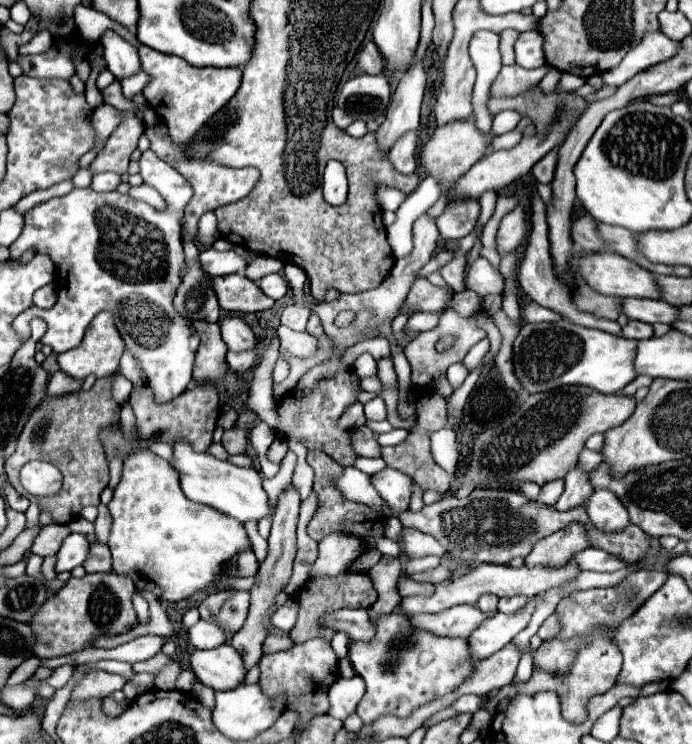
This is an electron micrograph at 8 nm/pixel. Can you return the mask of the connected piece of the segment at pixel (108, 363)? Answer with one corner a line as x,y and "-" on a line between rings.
101,311
89,323
85,339
81,341
81,345
71,349
71,351
59,353
57,361
59,361
61,371
65,371
67,375
71,375
75,379
85,379
87,375
95,375
97,379
101,379
101,377
109,377
117,371
123,351
125,351
125,343
123,343
117,327
113,323
113,315
109,311

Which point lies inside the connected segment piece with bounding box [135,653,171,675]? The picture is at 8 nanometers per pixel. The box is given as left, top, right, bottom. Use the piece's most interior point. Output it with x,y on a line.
155,664

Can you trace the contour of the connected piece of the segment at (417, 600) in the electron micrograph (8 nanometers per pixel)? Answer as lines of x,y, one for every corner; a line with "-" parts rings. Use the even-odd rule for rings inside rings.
569,557
561,567
545,567
545,565
535,565
535,567
527,567
525,563
521,567
509,567
509,565
479,565
475,569
471,569
471,573
467,573
461,579
455,579
453,583
439,583
437,591
433,593
433,597
405,597
399,605
399,609
407,615
417,615
417,613
439,613
443,609
449,609
453,605
463,605
463,603
477,603
477,599
483,593
493,593
497,597
513,597
513,595
539,595
545,593
553,587
559,587
563,583
573,581
577,575
581,573
581,569
577,567
577,563
573,561
573,557

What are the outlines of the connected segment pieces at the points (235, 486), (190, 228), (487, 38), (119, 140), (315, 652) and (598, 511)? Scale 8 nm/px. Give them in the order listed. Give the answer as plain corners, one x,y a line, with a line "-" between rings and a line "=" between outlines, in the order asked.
177,439
173,449
175,449
173,467
179,471
181,489
191,501
213,507
225,515
231,515
239,523
247,523
247,521
259,523
263,517
271,513
269,497
261,487
261,475
257,469
237,467
227,461
219,461
209,453
195,453
185,439
=
201,159
179,161
177,163
177,171
191,183
191,187
195,191
193,199
189,201
189,205
185,209
185,235
191,241
197,235
197,223
199,223
199,219
201,219
203,213
215,211
221,205
227,205
227,203
243,199
255,187
255,183
259,179
259,171
253,169
253,167
247,167
247,169
229,169
229,167
221,167
217,163
201,161
=
477,31
469,45
471,61
477,69
477,81
473,91
473,117
481,131
489,131
493,117
487,111
489,87
495,75
501,71
501,55
499,55
499,35
491,31
=
123,111
123,119
113,135
107,139
103,149
97,153
95,161
89,165
91,173
113,171
117,175
127,173
131,153
137,149
137,141
145,131
145,123
135,115
135,111
=
309,639
287,651
277,651
261,657
261,687
271,697
283,697
287,709
299,713
297,727
309,723
309,719
329,711
327,689
337,679
337,655
333,653
329,641
=
597,489
585,503
585,511
593,523
593,527
599,527
599,531
605,533
617,533
629,525
629,513
613,495
611,491

